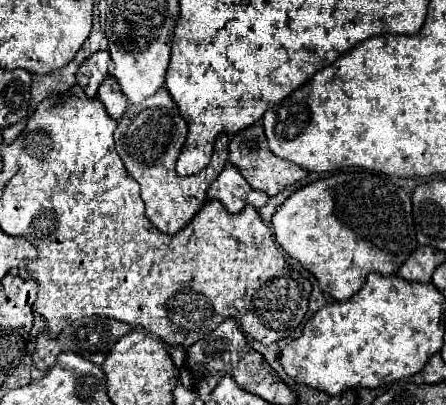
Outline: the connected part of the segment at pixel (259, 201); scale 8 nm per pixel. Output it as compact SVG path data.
M226 164L218 180L212 182L208 188L208 198L220 200L232 214L240 212L244 206L262 208L268 202L268 194L254 190L232 164Z

